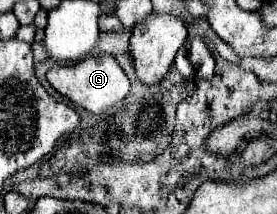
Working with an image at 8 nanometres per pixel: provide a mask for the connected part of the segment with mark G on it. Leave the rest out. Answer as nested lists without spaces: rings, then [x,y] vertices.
[[[96,55],[86,57],[74,65],[58,65],[48,71],[48,83],[64,97],[68,97],[74,105],[84,107],[90,113],[104,113],[114,103],[122,101],[130,91],[130,81],[118,61],[112,55]]]

